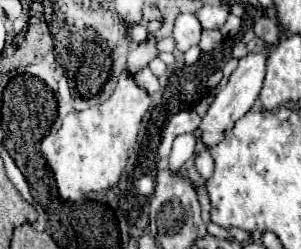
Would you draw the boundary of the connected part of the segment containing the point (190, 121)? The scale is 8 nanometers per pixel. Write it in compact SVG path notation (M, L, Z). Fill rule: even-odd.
M180 111L180 113L176 113L168 121L168 125L166 125L164 133L162 133L162 143L158 147L158 157L160 159L168 159L170 153L172 153L174 139L180 133L194 133L198 125L200 125L200 117L198 117L196 111Z

